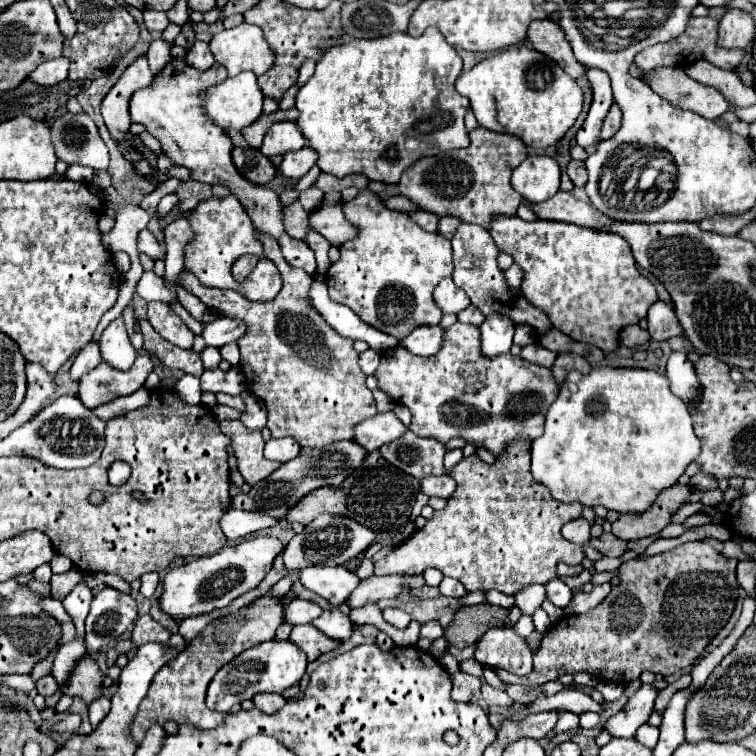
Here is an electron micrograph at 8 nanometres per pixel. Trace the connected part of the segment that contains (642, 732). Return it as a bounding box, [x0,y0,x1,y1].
[634,725,658,749]

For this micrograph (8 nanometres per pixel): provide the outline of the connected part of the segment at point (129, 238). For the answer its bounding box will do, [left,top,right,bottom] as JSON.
[102,187,150,261]

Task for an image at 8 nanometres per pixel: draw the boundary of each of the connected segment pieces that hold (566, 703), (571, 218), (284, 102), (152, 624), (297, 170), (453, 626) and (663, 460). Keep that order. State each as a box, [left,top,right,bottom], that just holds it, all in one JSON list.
[[516,689,604,722],[532,191,614,227],[278,85,299,110],[132,615,170,645],[278,147,318,179],[444,605,508,647],[532,367,700,513]]

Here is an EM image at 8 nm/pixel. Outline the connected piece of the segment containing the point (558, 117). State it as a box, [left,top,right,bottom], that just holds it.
[456,45,584,147]

